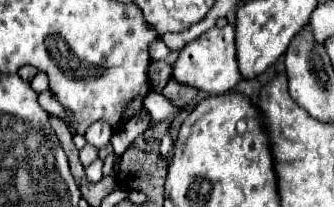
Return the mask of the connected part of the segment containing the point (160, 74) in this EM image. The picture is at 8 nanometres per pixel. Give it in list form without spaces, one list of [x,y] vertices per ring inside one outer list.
[[[174,49],[164,61],[152,61],[150,63],[150,85],[152,85],[152,89],[154,91],[162,91],[162,87],[166,85],[166,81],[168,81],[168,75],[172,73],[172,65],[174,65],[174,61],[176,61],[176,57],[180,55],[180,49]]]

